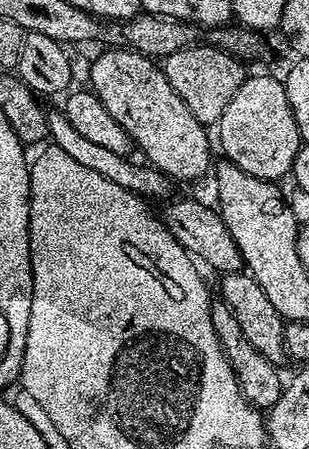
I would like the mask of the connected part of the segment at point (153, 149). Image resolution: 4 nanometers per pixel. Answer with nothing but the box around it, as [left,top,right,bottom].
[88,48,214,182]

